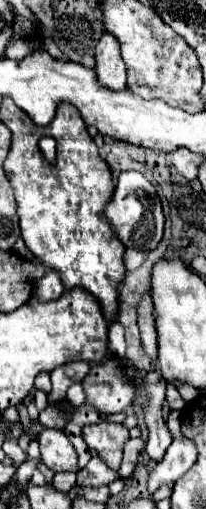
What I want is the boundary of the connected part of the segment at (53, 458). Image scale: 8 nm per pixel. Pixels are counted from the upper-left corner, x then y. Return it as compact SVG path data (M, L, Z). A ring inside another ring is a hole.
M45 429L39 437L41 461L53 471L79 471L77 453L61 429Z

